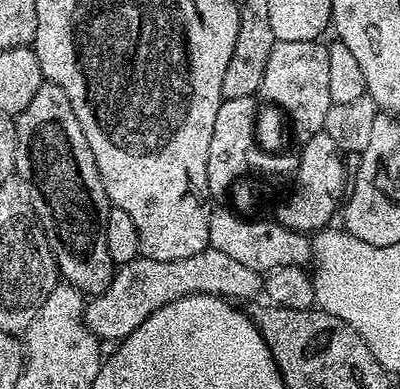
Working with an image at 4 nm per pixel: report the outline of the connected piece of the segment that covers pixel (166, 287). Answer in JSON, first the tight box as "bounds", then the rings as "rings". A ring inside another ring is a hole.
{"bounds":[83,246,263,342],"rings":[[[210,246],[201,250],[201,254],[177,258],[177,262],[157,262],[140,255],[138,260],[118,265],[107,289],[100,296],[92,296],[86,301],[83,322],[100,341],[118,342],[133,334],[149,314],[193,292],[210,292],[232,302],[243,302],[239,300],[251,300],[263,292],[263,276]]]}

